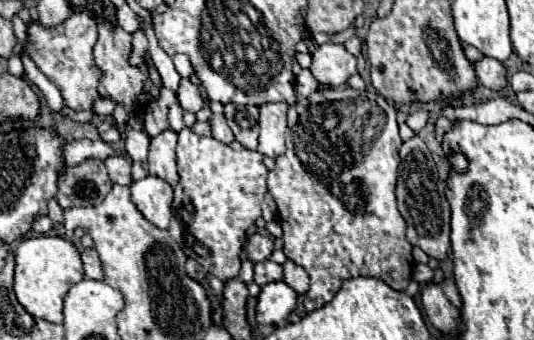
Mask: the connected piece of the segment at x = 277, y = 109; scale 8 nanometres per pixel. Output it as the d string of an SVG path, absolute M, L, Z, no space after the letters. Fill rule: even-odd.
M267 103L263 105L259 117L259 145L261 155L277 159L285 153L285 131L287 131L287 103Z

